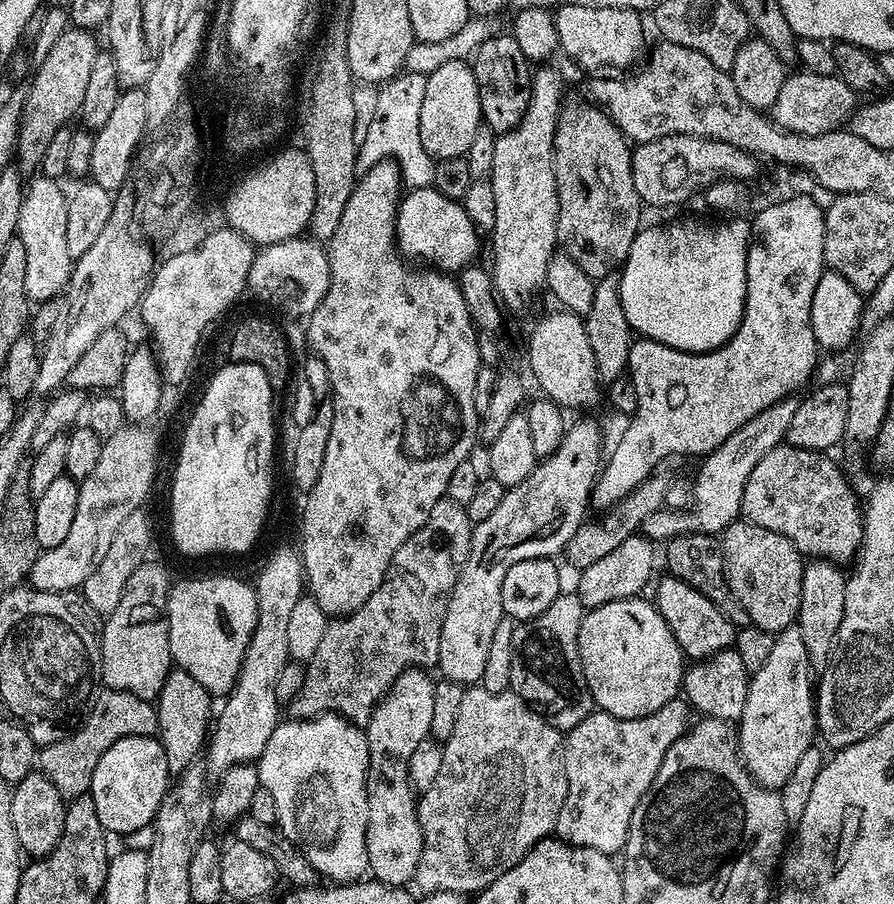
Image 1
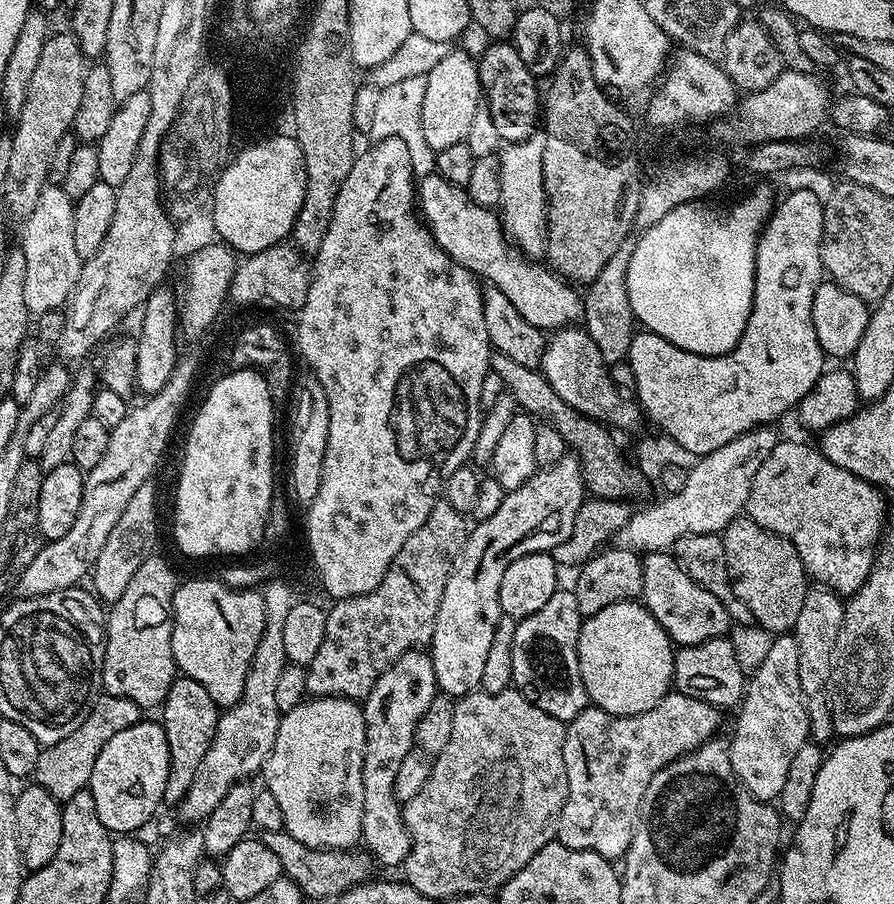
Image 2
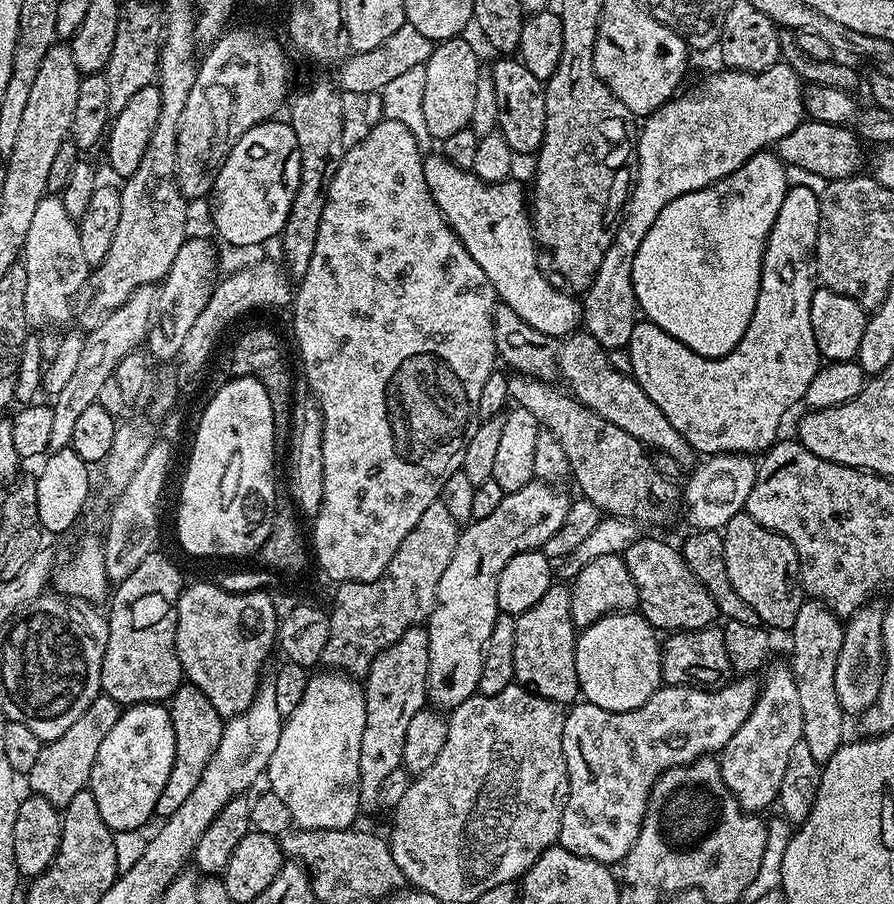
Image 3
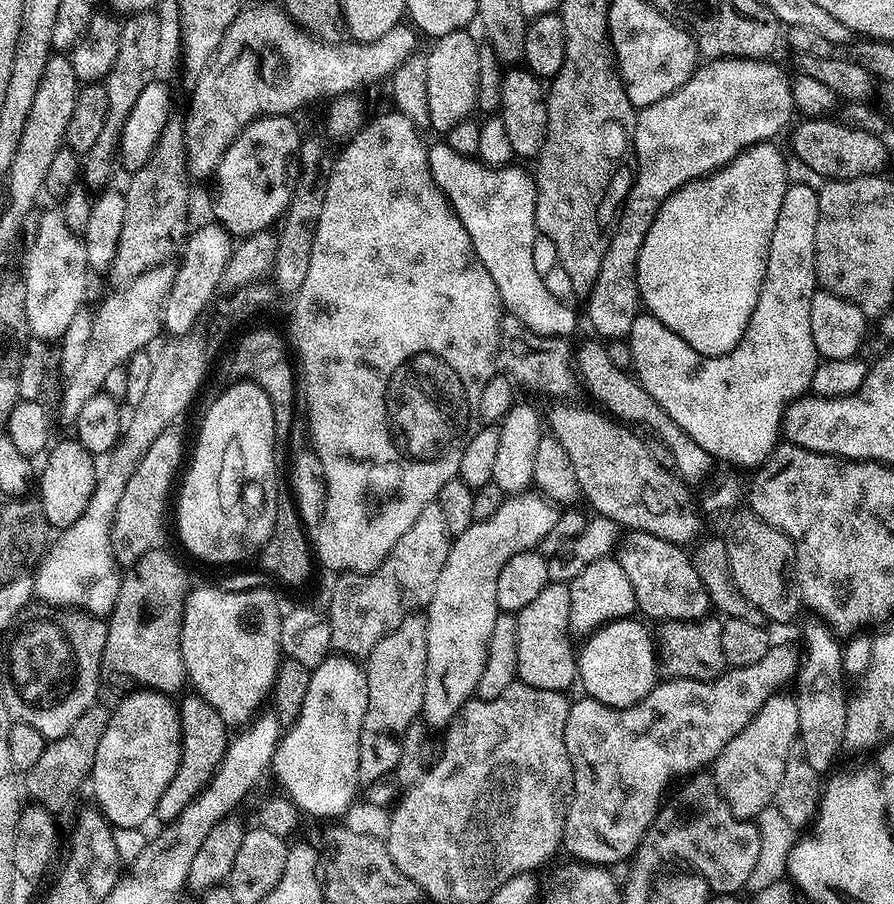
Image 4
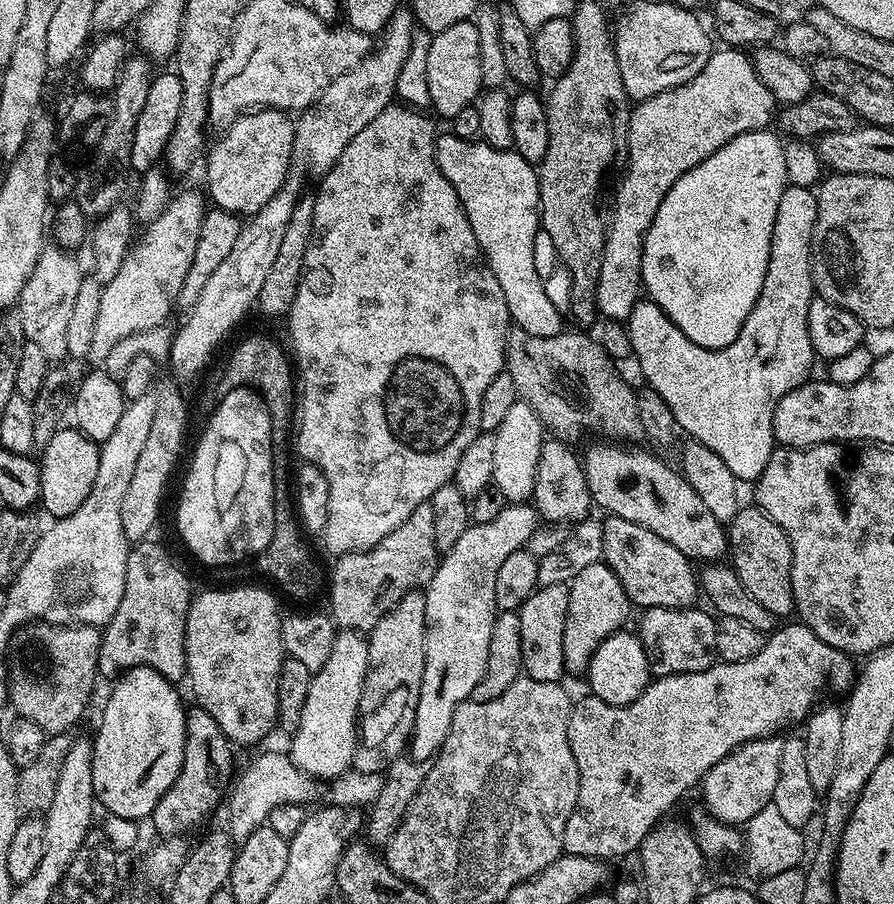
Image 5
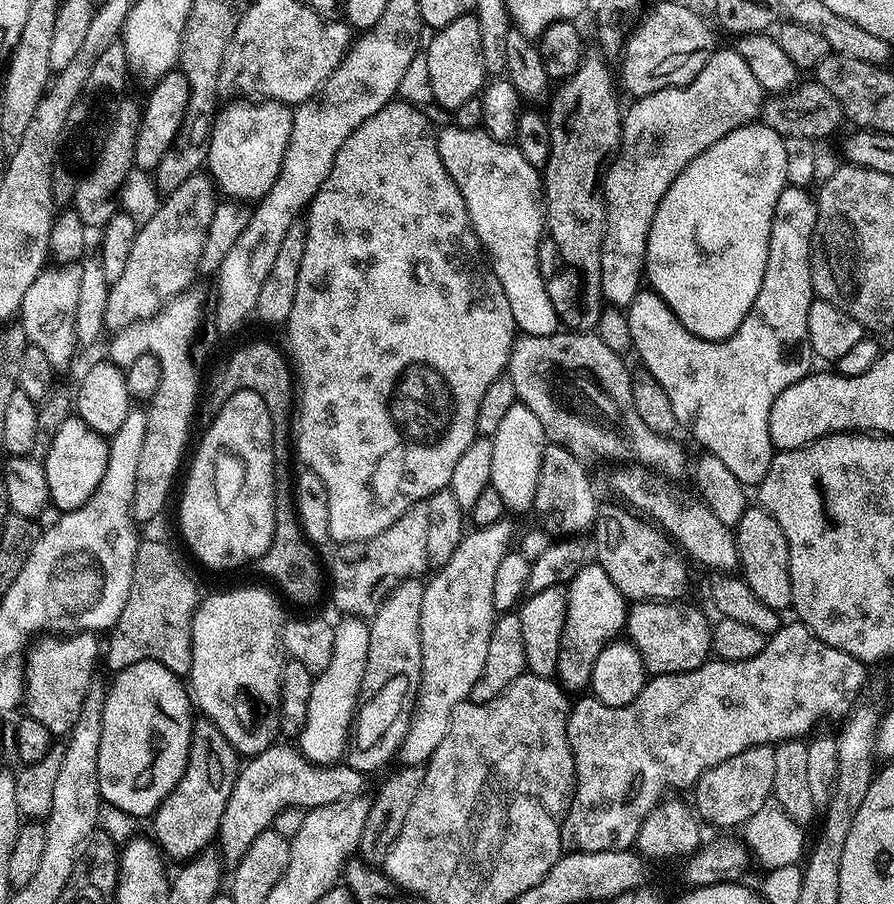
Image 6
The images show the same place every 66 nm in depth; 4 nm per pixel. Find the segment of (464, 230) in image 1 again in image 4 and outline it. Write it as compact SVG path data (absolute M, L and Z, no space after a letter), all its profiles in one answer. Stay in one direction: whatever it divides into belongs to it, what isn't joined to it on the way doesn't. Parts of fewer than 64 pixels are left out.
M446 142L432 144L428 149L430 174L434 182L443 190L444 196L452 204L452 209L458 214L462 226L466 226L466 234L470 234L470 242L486 270L490 270L490 278L494 278L494 286L498 286L500 303L503 311L509 316L518 318L524 327L540 336L571 337L572 308L563 304L554 293L548 289L546 281L540 277L536 269L536 181L520 168L515 166L492 167L476 156L458 154Z

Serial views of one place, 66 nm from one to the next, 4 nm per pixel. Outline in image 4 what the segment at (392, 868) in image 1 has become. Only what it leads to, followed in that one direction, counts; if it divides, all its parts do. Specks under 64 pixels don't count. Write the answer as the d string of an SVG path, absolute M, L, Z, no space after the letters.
M420 614L405 615L399 624L389 628L366 657L368 701L360 731L360 771L368 775L369 781L395 773L401 736L418 720L424 707L428 621L416 615Z

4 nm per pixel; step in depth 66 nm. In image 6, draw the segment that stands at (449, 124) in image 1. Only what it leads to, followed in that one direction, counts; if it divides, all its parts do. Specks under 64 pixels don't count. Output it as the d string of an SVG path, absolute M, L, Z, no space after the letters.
M469 14L462 18L454 18L450 26L439 29L432 41L427 41L426 66L430 69L430 84L434 86L433 101L448 110L455 110L466 102L466 98L480 96L486 84L484 55L480 53L482 46L482 30L475 15Z

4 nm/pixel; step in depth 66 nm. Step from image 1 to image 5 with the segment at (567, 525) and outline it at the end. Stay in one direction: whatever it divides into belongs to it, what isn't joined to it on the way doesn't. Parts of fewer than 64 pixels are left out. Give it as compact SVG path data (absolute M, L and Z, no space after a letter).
M509 503L494 518L494 522L472 524L454 542L449 552L443 553L437 563L434 578L426 585L424 601L426 602L426 626L424 627L424 669L422 686L416 699L414 715L410 721L412 732L412 751L410 756L415 761L428 762L439 752L446 742L454 710L462 701L469 699L478 686L478 678L486 670L486 658L490 654L490 630L494 630L497 606L494 602L494 582L498 579L498 569L510 554L521 551L527 545L530 534L538 527L538 513L531 503Z

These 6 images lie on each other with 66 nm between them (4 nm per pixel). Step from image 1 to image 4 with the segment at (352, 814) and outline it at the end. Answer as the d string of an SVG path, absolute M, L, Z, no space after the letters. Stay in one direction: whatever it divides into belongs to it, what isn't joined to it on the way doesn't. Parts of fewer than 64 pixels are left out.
M330 654L316 668L311 669L312 677L310 678L310 687L306 690L306 702L302 702L302 714L296 723L291 725L283 733L280 745L276 747L276 753L272 759L271 771L276 772L280 779L280 784L288 799L292 800L301 813L312 816L340 816L352 804L352 799L356 796L356 776L361 775L360 771L360 731L362 730L362 718L366 714L366 702L368 701L368 673L362 667L359 659L343 654Z

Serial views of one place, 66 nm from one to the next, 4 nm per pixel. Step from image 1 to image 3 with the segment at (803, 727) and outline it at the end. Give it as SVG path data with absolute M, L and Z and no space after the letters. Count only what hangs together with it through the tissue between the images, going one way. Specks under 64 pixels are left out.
M787 667L776 668L768 677L763 677L760 696L756 700L754 710L750 710L750 718L742 722L742 727L730 742L726 742L723 752L719 753L720 773L724 784L734 794L734 798L746 812L763 813L763 808L768 808L780 799L782 777L786 774L786 765L790 758L790 750L799 740L803 739L802 709L798 702L798 691L795 678Z

